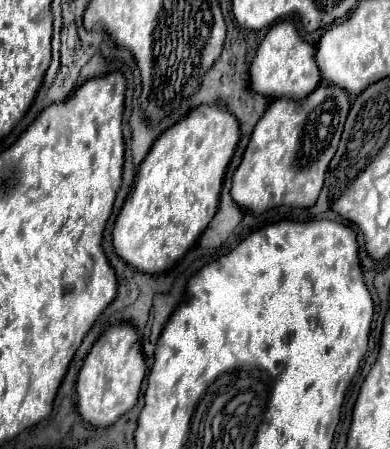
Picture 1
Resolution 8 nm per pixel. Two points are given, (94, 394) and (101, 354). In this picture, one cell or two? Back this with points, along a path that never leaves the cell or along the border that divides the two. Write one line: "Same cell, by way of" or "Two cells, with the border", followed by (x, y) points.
Same cell, by way of (91, 385)

